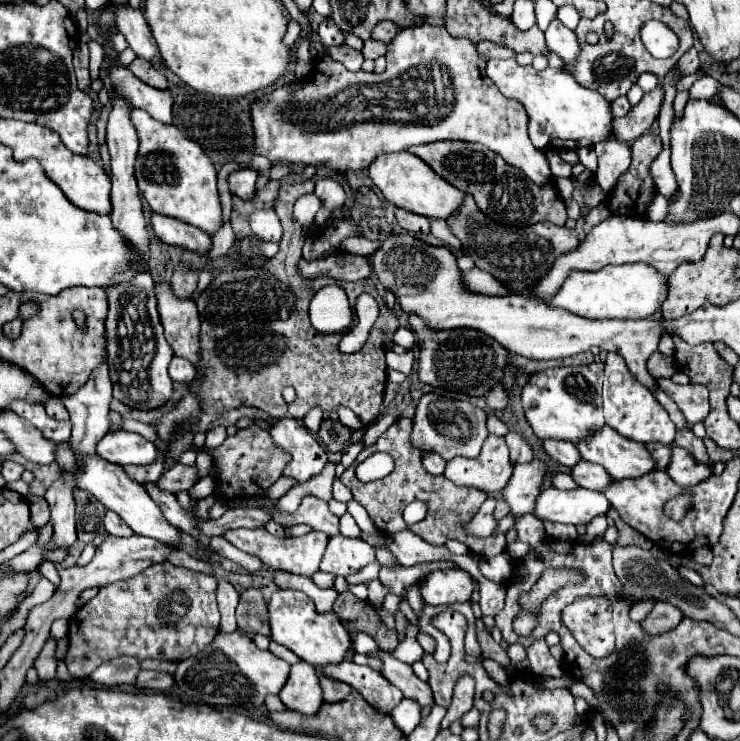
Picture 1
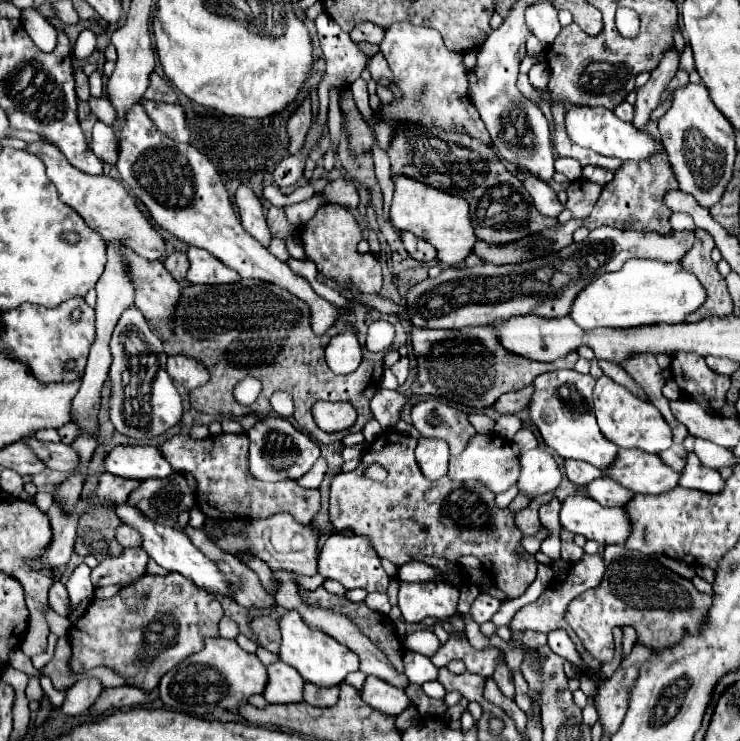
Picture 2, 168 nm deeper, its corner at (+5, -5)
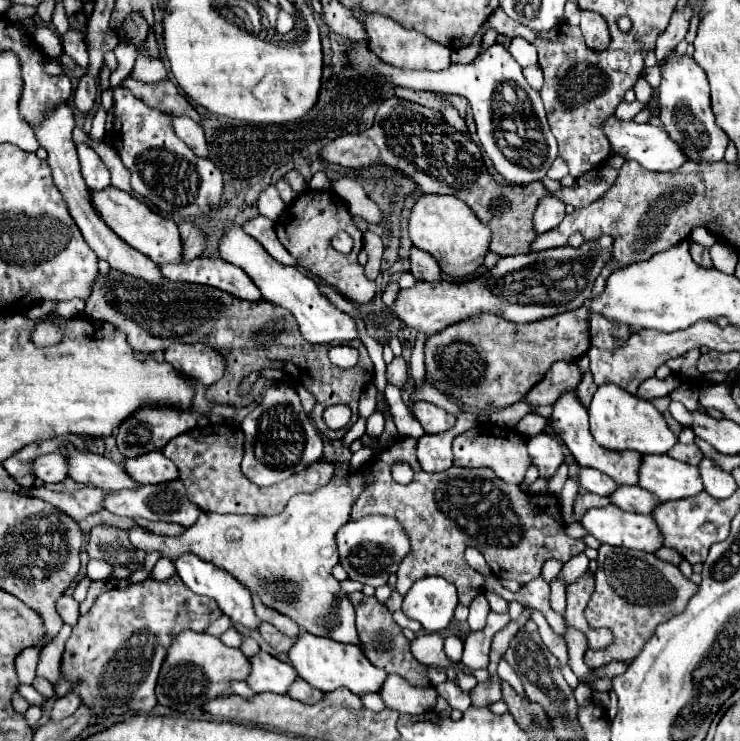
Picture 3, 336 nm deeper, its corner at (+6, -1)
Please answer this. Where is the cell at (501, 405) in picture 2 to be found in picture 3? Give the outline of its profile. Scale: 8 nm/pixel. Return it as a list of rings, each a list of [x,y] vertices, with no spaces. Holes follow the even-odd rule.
[[[556,362],[540,380],[540,384],[534,384],[528,390],[528,396],[524,396],[524,400],[530,406],[554,404],[564,388],[576,388],[580,384],[580,378],[582,374],[574,362]]]

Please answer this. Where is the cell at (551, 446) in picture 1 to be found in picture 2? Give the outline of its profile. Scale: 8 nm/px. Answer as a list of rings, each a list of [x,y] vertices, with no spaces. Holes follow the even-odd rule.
[[[565,460],[565,472],[569,476],[569,480],[575,484],[575,486],[587,486],[591,484],[593,480],[601,478],[603,472],[593,468],[591,464],[585,464],[585,462],[579,462],[579,460]]]

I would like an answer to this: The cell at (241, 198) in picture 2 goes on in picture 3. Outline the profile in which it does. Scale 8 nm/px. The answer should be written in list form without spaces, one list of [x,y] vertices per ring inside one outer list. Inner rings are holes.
[[[256,216],[248,222],[244,222],[244,232],[250,234],[252,238],[256,238],[270,256],[274,256],[276,260],[280,260],[282,264],[288,264],[288,266],[294,266],[296,260],[288,254],[288,250],[280,244],[276,232],[274,232],[274,222],[266,216]]]

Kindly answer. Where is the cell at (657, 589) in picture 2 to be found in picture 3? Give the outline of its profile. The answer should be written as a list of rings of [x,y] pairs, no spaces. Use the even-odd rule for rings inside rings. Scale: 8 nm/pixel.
[[[602,544],[598,548],[596,588],[584,616],[590,628],[610,628],[614,632],[614,644],[600,652],[586,650],[586,664],[590,668],[600,668],[610,660],[634,660],[652,638],[656,626],[680,614],[694,592],[698,592],[698,586],[692,580],[684,578],[676,566],[656,558],[654,554]]]

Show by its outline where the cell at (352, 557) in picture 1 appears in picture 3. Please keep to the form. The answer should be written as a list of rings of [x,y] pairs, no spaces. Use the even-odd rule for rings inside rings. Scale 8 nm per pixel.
[[[366,516],[362,520],[348,522],[336,534],[336,542],[340,564],[346,570],[348,578],[362,584],[370,584],[374,588],[384,586],[388,582],[388,576],[396,572],[400,560],[410,550],[410,542],[404,528],[394,518],[388,516]]]

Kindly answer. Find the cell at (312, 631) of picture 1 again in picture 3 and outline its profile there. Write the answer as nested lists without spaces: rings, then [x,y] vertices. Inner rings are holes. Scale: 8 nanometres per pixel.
[[[310,632],[298,634],[296,642],[288,652],[288,658],[296,668],[298,676],[322,692],[332,692],[336,688],[350,688],[354,694],[378,692],[386,678],[386,672],[376,668],[372,662],[368,662],[368,658],[358,646],[312,636]]]

